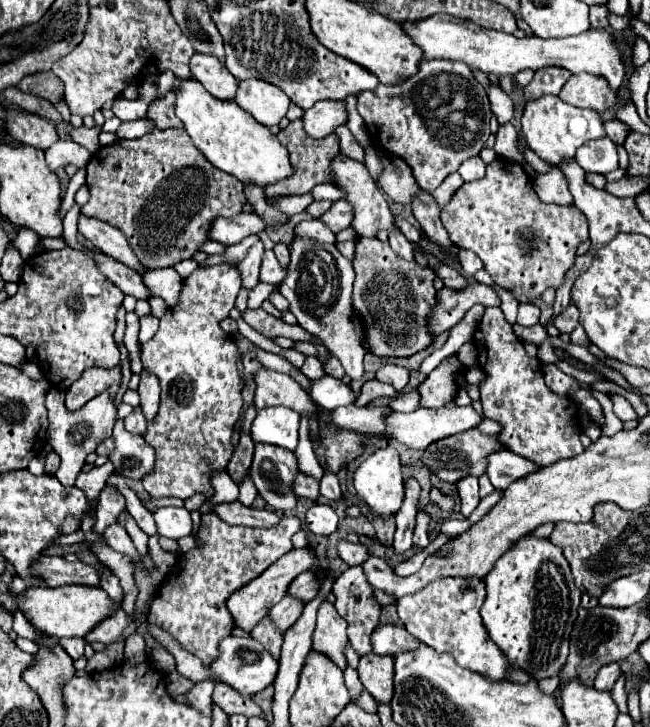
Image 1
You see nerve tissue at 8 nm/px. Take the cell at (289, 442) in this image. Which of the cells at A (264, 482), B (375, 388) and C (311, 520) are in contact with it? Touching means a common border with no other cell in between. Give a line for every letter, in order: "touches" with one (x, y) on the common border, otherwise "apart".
A: touches (276, 446)
B: apart
C: apart

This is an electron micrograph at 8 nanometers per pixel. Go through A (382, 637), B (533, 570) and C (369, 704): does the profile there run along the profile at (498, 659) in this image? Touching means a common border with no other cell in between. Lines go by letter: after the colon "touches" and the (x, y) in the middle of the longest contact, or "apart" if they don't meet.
A: touches (412, 634)
B: touches (484, 626)
C: apart

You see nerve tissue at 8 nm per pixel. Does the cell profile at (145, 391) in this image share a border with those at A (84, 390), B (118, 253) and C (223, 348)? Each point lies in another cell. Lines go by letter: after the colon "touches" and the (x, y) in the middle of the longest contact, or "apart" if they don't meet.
A: apart
B: apart
C: touches (159, 393)

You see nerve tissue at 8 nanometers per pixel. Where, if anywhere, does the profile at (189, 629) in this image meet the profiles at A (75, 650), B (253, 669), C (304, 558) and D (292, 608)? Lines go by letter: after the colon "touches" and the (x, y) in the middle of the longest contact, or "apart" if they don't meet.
A: apart
B: touches (219, 649)
C: touches (248, 583)
D: apart

